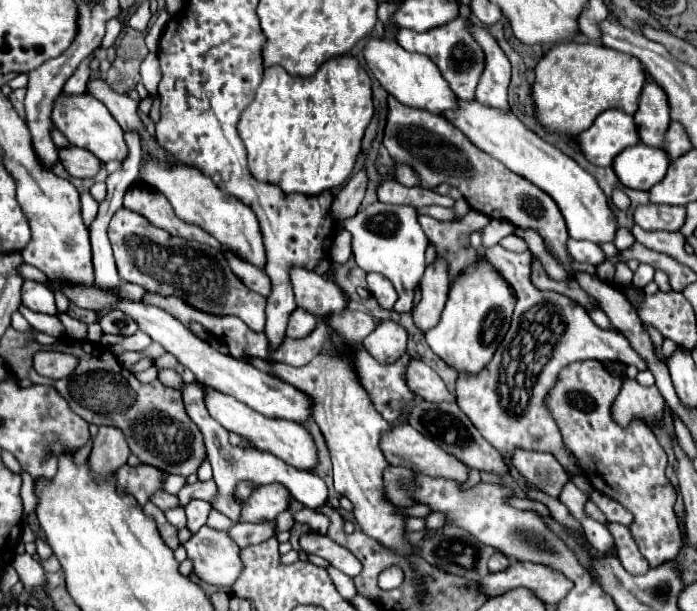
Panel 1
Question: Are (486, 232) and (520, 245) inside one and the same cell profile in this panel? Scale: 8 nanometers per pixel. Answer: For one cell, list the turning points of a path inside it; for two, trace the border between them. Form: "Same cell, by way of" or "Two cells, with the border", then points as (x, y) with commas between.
Two cells, with the border (499, 244), (502, 238), (510, 236), (510, 234), (514, 234)

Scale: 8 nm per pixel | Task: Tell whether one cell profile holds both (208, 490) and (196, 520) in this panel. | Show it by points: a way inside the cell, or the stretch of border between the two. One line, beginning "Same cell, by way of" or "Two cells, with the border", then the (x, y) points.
Two cells, with the border (184, 507), (186, 506), (186, 504), (188, 504), (188, 502), (191, 502), (195, 499), (205, 500), (212, 503)

